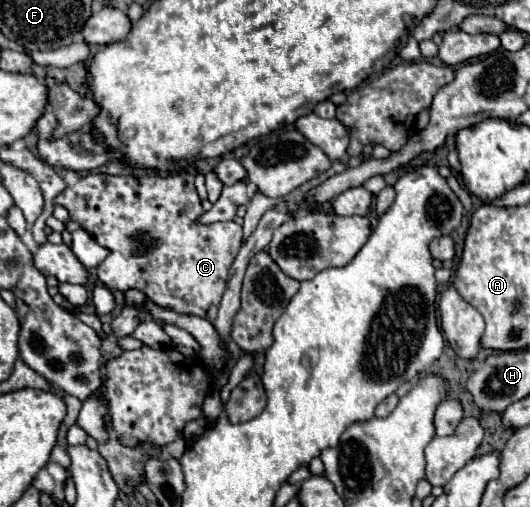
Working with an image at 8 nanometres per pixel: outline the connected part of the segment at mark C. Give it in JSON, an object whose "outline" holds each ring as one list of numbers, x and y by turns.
{"outline":[[188,172,174,176,110,176,110,174,86,174,74,186,68,186,54,200,64,206,74,222,78,222,102,248,108,248,110,254,98,264,98,278,108,290,126,292,128,288,138,288,150,300,164,308,172,308,182,314,204,316,214,322,228,270,236,252,242,246,242,226,236,222,198,222,204,214,194,176]]}

